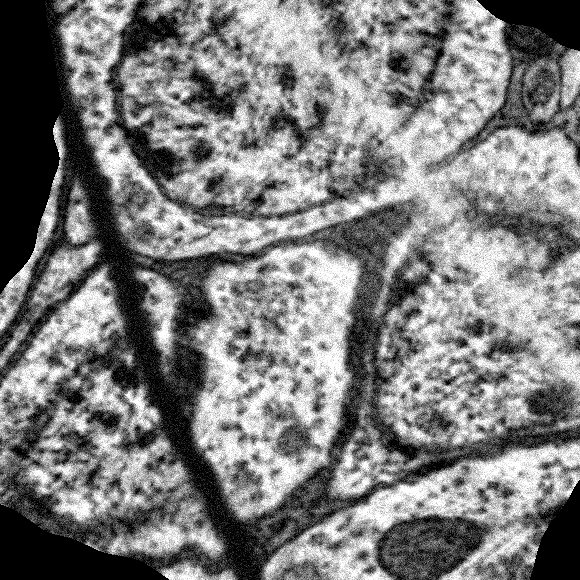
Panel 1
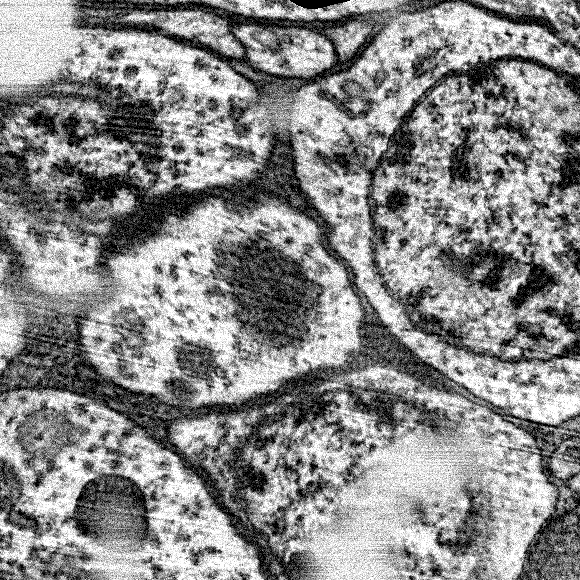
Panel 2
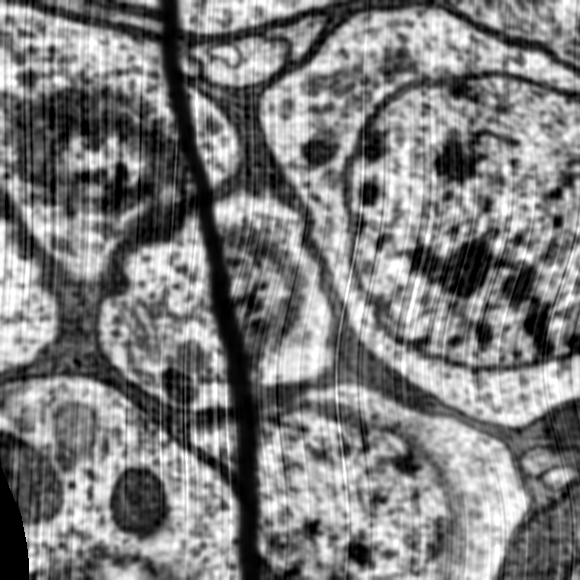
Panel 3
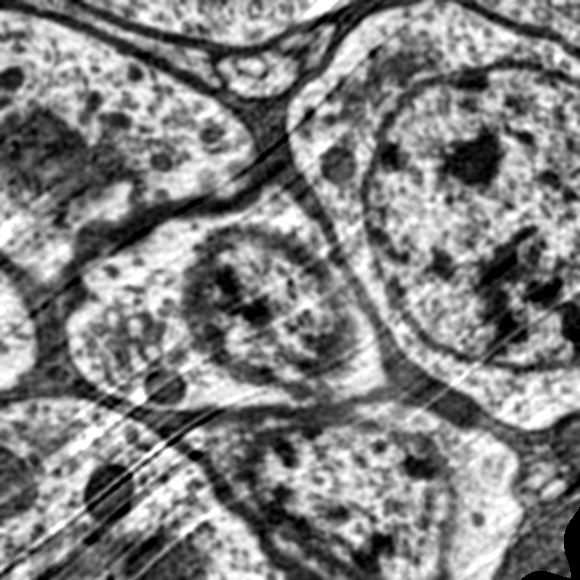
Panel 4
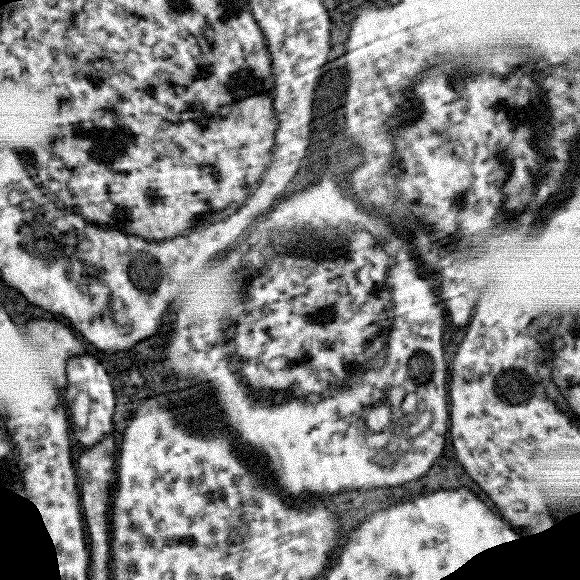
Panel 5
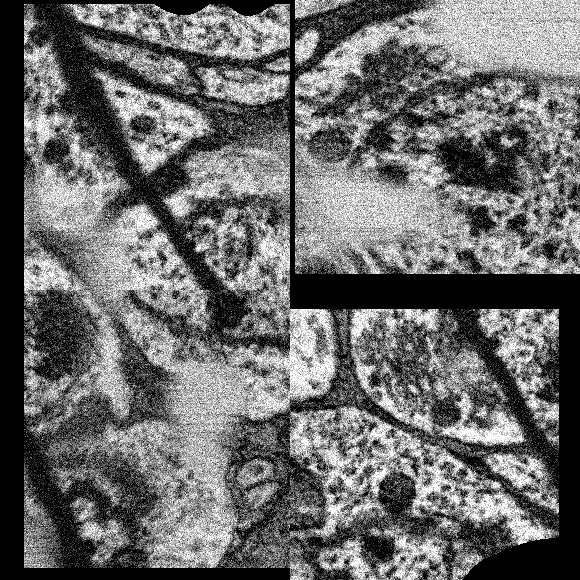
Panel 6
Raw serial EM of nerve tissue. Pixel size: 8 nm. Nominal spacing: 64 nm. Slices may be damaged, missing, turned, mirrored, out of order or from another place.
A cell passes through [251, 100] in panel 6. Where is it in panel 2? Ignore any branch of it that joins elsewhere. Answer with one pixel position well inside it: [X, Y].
[304, 51]

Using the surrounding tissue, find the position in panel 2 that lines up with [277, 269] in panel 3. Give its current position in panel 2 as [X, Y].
[306, 270]

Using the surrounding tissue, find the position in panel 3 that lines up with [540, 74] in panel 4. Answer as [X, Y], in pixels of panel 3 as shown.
[528, 88]

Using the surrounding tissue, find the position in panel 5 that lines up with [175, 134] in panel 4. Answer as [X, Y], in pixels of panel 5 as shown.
[167, 460]

